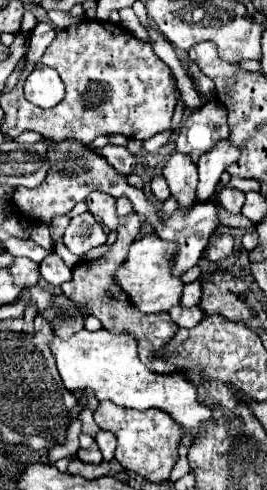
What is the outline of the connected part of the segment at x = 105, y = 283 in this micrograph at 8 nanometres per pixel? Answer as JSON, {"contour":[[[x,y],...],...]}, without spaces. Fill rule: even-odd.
{"contour":[[[133,212],[131,216],[125,216],[119,220],[119,234],[117,234],[117,240],[115,244],[109,248],[109,252],[99,258],[99,260],[91,260],[91,262],[79,262],[75,268],[73,268],[73,280],[63,284],[61,290],[67,298],[75,300],[75,302],[85,302],[93,316],[97,316],[103,326],[111,332],[131,332],[137,342],[139,342],[139,358],[141,362],[151,370],[151,372],[157,372],[157,374],[173,374],[177,368],[169,362],[163,362],[163,360],[155,360],[153,358],[153,352],[157,348],[161,348],[163,344],[167,344],[175,332],[177,332],[177,324],[171,322],[169,314],[167,312],[161,312],[161,314],[141,314],[139,308],[129,300],[129,296],[121,290],[121,286],[117,284],[115,280],[115,272],[117,268],[125,262],[125,256],[129,252],[129,246],[133,244],[133,240],[139,236],[139,228],[141,228],[141,220],[139,216]]]}

